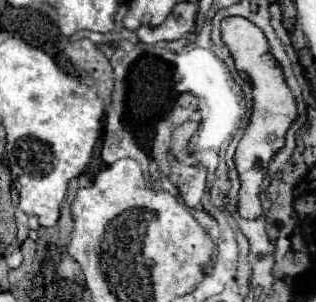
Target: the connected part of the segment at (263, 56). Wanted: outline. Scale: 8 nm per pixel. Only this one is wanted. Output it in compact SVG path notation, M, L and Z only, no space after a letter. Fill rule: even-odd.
M227 17L221 23L221 33L223 33L223 43L229 47L235 59L237 71L245 73L253 85L253 115L235 151L235 165L241 179L237 211L245 219L259 219L263 213L259 201L261 181L267 175L269 163L285 145L285 133L297 119L297 105L291 89L287 87L285 75L281 73L281 67L277 65L277 61L273 61L273 55L269 53L267 37L261 33L261 29L257 29L257 25L245 21L243 17Z

